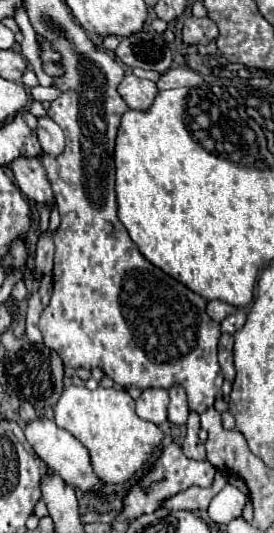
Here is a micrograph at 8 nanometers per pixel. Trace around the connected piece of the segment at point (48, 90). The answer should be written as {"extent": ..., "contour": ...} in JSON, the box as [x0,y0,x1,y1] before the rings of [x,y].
{"extent":[31,85,59,101],"contour":[[[37,85],[37,87],[31,89],[31,97],[35,101],[53,101],[53,99],[57,99],[57,95],[59,95],[59,91],[53,89],[53,87],[41,87],[41,85]]]}

